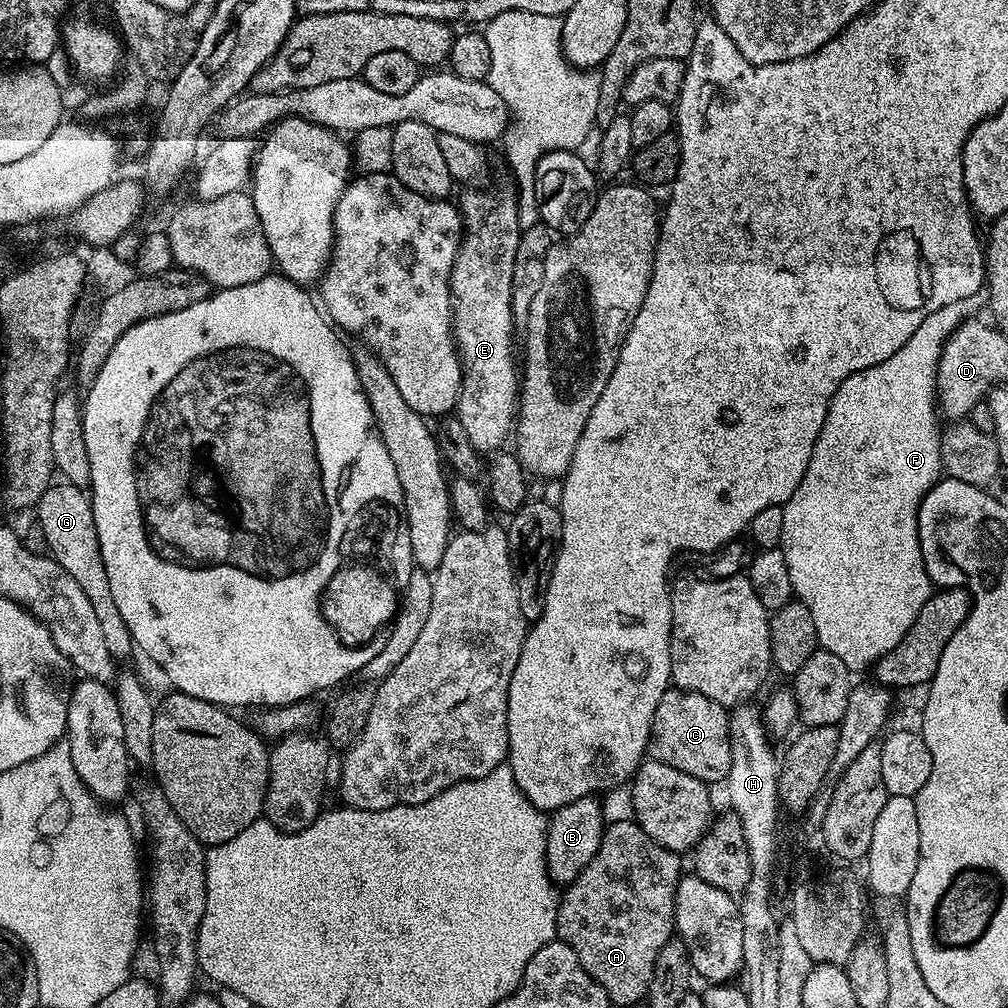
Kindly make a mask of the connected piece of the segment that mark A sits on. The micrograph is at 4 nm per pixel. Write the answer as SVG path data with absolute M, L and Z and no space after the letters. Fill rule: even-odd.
M635 819L609 824L598 854L559 897L557 937L578 954L578 962L606 990L613 1005L641 1003L648 995L654 962L674 936L680 860L677 853L643 832Z

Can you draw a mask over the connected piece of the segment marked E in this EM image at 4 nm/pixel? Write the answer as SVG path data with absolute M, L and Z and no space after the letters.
M476 188L473 192L464 192L458 199L460 217L464 223L464 238L460 242L460 249L454 258L454 266L450 270L450 294L452 295L452 338L456 342L456 354L460 357L460 368L464 373L460 379L460 393L456 396L454 417L462 424L466 437L481 454L493 454L505 447L504 439L511 437L514 432L514 421L518 416L518 352L512 349L512 335L518 332L518 325L514 322L510 310L510 278L514 278L514 250L518 250L518 238L521 234L520 223L518 222L518 206L515 195L508 192L483 192Z

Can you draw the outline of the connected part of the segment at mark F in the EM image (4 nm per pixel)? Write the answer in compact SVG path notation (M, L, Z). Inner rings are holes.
M983 291L970 294L968 298L962 298L958 302L950 302L946 306L939 308L934 314L930 314L910 334L906 346L901 346L899 350L894 350L886 362L878 362L878 366L870 366L866 370L858 370L850 374L838 386L838 390L832 395L832 401L828 403L828 413L826 422L822 422L822 430L816 439L814 450L810 454L810 462L806 466L806 474L802 474L802 482L798 482L798 490L790 494L790 498L782 506L782 538L780 539L780 551L786 558L786 570L790 570L790 582L797 601L805 604L810 610L810 617L814 620L814 627L817 631L817 642L819 647L825 652L835 654L846 662L848 671L859 674L863 668L871 669L877 660L894 650L902 638L906 638L906 630L914 626L914 618L918 618L918 610L926 606L926 602L932 597L934 585L926 574L926 566L922 558L920 549L920 539L918 538L918 510L922 498L941 479L942 469L940 466L940 438L941 433L936 432L936 420L938 421L938 408L936 405L936 370L940 361L942 346L948 340L948 336L959 324L965 320L975 317L976 312L986 304L986 296Z

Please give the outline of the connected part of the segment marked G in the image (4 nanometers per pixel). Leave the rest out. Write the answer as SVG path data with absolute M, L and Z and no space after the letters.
M56 482L43 492L42 498L34 510L36 524L44 531L49 555L74 578L90 601L103 631L105 645L112 659L121 662L134 653L132 635L126 629L122 614L110 594L110 580L107 577L105 563L102 560L101 546L98 545L97 526L91 497L85 489L67 482Z

